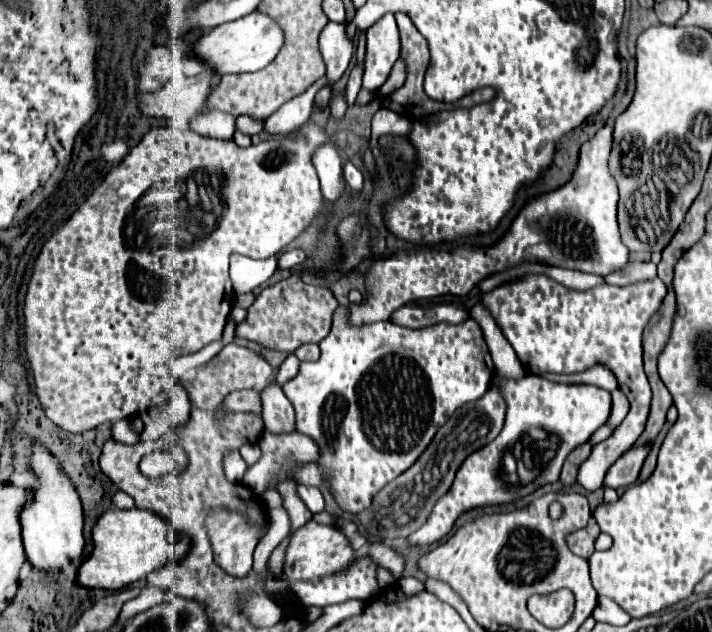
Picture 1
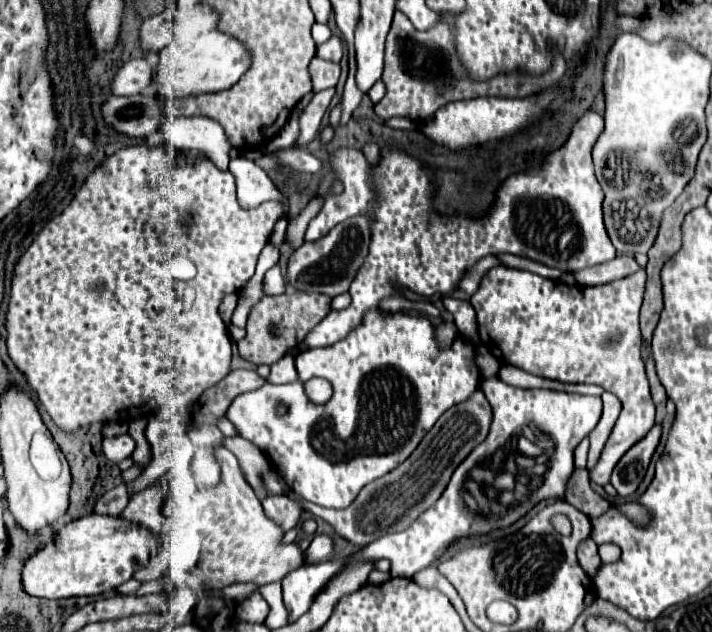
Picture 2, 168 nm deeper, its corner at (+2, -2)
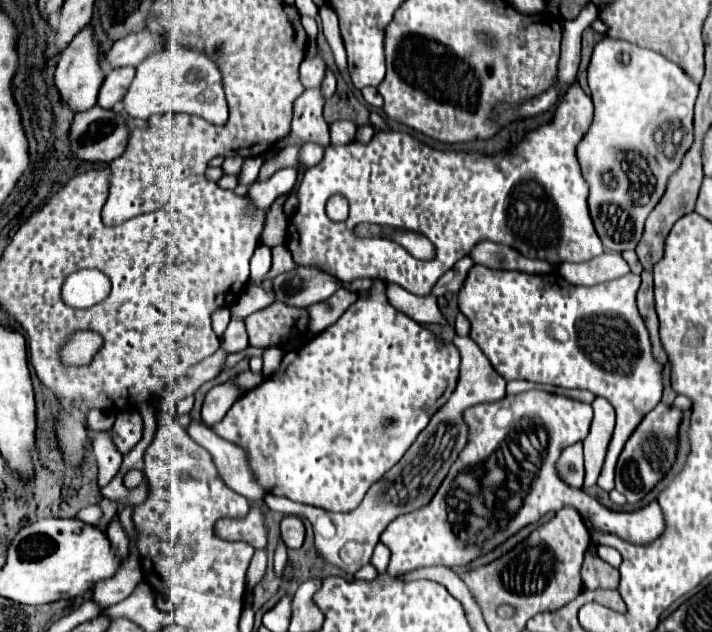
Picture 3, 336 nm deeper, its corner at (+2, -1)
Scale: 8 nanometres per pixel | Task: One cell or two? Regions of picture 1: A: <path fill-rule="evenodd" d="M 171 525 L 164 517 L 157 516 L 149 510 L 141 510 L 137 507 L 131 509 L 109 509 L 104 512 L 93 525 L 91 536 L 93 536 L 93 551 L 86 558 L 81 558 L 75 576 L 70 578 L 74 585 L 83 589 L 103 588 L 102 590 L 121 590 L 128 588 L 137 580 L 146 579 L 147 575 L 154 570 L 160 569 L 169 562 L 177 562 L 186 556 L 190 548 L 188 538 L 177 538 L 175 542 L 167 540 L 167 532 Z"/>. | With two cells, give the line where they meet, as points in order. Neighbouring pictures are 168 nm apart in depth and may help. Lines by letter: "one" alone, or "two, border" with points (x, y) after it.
A: one

